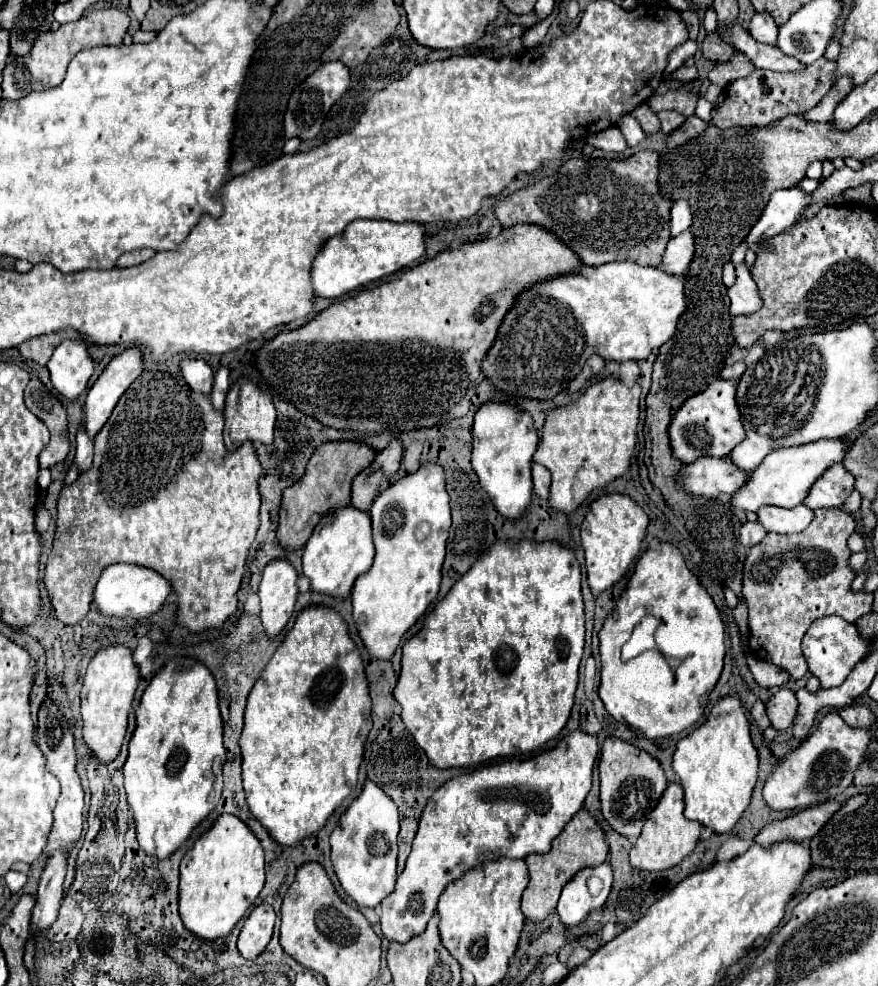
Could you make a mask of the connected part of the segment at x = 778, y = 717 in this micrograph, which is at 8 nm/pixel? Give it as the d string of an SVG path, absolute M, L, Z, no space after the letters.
M780 688L768 702L766 702L766 714L776 730L786 730L792 726L792 718L796 716L798 700L792 690Z

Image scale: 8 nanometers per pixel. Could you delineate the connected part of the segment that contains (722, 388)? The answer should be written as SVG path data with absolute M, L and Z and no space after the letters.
M716 380L704 392L698 392L694 398L688 398L680 410L674 414L670 422L670 448L672 454L688 464L700 456L716 456L722 458L730 454L730 450L742 442L744 428L740 422L738 406L734 402L736 382Z

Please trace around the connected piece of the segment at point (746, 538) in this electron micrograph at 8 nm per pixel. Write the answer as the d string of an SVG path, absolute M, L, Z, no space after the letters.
M746 522L746 524L742 524L742 528L740 528L740 542L742 542L746 548L752 548L752 546L756 546L758 542L762 542L764 536L766 536L766 530L764 530L758 522Z

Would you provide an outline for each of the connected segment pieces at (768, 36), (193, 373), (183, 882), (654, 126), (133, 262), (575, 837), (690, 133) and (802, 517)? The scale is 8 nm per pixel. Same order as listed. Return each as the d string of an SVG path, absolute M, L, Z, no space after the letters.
M754 12L748 30L750 30L750 34L752 34L758 42L776 44L776 38L778 38L778 26L776 26L774 18L772 18L768 12Z
M188 358L182 360L180 364L182 374L186 384L200 394L210 394L212 392L212 380L214 380L214 372L212 368L202 360L202 358Z
M222 814L214 826L204 832L194 846L186 852L180 864L180 918L186 930L196 934L200 940L226 938L236 922L254 906L254 900L264 888L264 852L252 830L232 814Z
M644 102L644 104L640 104L638 108L634 108L630 114L634 114L634 118L640 122L642 130L644 130L646 134L654 134L654 132L658 132L658 130L660 130L658 116L650 110L650 106L648 106L646 102Z
M138 248L138 250L134 250L134 252L126 252L126 254L122 254L122 256L118 258L116 266L118 266L118 268L138 266L138 264L142 264L142 262L150 260L154 254L156 254L156 250L154 250L154 248Z
M582 808L566 824L566 830L562 830L562 834L558 834L558 838L554 838L550 854L546 854L546 856L530 854L530 858L526 858L530 882L522 894L522 914L528 920L532 920L534 924L540 924L548 914L552 914L552 910L558 904L560 890L578 874L578 870L600 866L602 862L606 862L606 856L608 856L608 846L604 840L604 832L598 826L598 822L592 818L592 814L588 814Z
M696 116L686 118L686 120L684 120L684 124L682 124L680 128L676 128L672 134L668 134L668 136L666 136L666 146L668 146L668 148L680 146L682 142L686 142L686 140L690 140L690 138L698 136L698 134L704 130L704 126L706 126L706 122L704 122L704 120L700 120L700 118L696 118Z
M804 504L796 508L778 508L778 506L762 506L762 510L756 512L758 522L768 530L776 534L792 534L804 530L812 522L812 510Z

